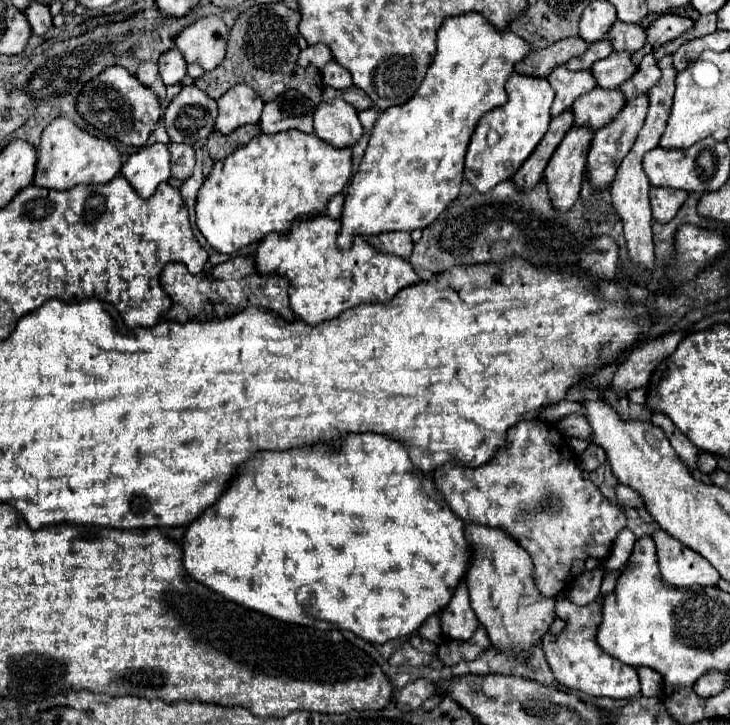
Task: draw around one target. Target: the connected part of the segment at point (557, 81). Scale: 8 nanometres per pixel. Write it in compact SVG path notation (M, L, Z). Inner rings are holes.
M565 66L555 68L555 72L551 72L547 76L547 82L555 90L555 100L553 100L553 106L551 106L551 118L569 110L571 104L579 96L583 96L583 94L587 94L595 88L595 78L591 76L591 70L571 72Z

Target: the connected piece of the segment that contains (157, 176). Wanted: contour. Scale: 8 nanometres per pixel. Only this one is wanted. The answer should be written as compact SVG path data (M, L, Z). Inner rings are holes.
M149 144L131 154L121 166L123 178L141 198L151 198L161 182L169 180L169 152L165 144Z

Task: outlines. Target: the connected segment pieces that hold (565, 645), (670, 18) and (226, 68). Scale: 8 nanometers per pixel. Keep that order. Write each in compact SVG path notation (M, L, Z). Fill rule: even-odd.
M559 594L555 600L555 612L559 618L567 618L568 626L560 634L545 634L541 645L545 658L547 658L547 664L553 670L557 682L561 682L563 686L569 686L569 688L577 688L591 696L609 696L615 700L631 700L631 698L641 696L637 670L633 666L621 664L617 658L609 656L595 642L597 626L601 620L599 602L577 606L571 600L567 600L567 594Z
M663 14L663 16L659 16L647 28L647 42L645 42L645 46L631 56L633 64L639 64L645 54L655 52L659 46L665 46L667 42L675 40L677 36L687 32L691 26L693 26L691 18L683 18L683 16L675 16L675 14Z
M263 4L247 8L233 24L229 40L227 40L227 56L225 60L211 72L205 72L195 80L199 88L203 88L209 96L219 98L235 84L247 84L255 88L255 92L265 100L275 100L287 90L299 90L315 104L321 102L323 80L321 72L315 66L301 68L297 66L299 46L297 46L297 26L301 14L297 10L287 8L285 4Z

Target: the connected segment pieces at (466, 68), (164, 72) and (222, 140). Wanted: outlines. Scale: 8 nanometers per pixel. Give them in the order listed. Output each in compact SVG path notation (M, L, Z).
M467 12L443 22L437 32L435 60L415 96L403 106L391 106L381 112L375 128L371 130L365 156L345 194L341 232L337 236L339 248L349 248L355 234L381 234L391 230L411 232L415 228L423 230L457 198L463 182L465 152L475 126L483 114L507 102L505 82L515 64L523 62L531 50L533 46L521 36L511 30L497 30L479 12Z
M177 48L163 52L159 58L159 74L167 86L177 84L177 82L181 82L181 78L187 76L185 66L187 66L187 62L183 60L183 56Z
M247 124L247 126L241 126L237 128L235 132L231 134L221 134L217 130L213 130L207 140L205 140L205 148L209 152L209 156L213 160L221 160L225 156L229 156L237 146L241 144L247 144L251 138L259 136L261 134L261 128L259 124Z

